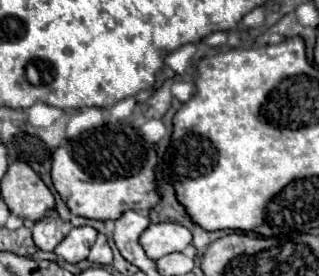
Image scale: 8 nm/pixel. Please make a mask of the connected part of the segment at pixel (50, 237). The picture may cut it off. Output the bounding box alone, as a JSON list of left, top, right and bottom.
[32,215,64,251]

